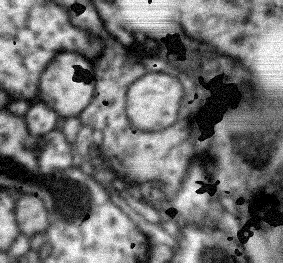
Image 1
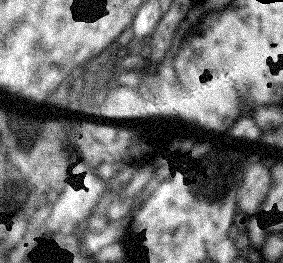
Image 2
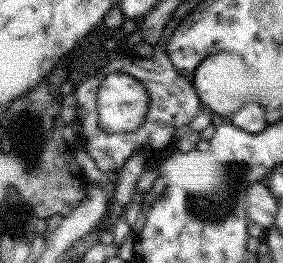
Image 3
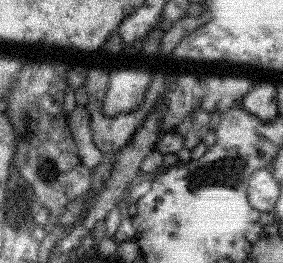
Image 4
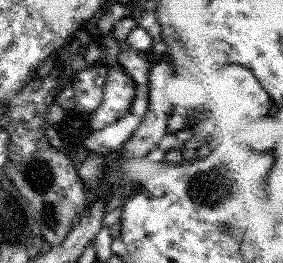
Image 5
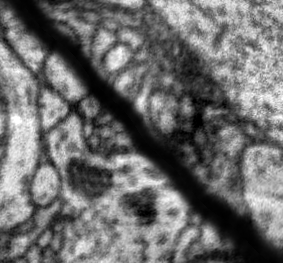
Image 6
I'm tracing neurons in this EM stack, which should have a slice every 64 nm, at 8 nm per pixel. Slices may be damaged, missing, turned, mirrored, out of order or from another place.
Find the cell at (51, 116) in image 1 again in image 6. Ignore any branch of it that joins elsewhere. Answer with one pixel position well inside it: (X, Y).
(53, 110)

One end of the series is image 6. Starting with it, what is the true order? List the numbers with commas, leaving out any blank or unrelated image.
6, 5, 4, 3, 2, 1

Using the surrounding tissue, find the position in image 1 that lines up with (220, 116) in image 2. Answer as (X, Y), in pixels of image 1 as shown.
(57, 98)

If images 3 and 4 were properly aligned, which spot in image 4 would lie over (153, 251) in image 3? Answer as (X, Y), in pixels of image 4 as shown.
(156, 222)

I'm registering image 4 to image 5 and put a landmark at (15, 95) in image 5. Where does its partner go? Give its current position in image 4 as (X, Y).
(29, 68)

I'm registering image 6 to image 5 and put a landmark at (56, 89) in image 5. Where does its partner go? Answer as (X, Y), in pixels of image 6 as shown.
(197, 114)

